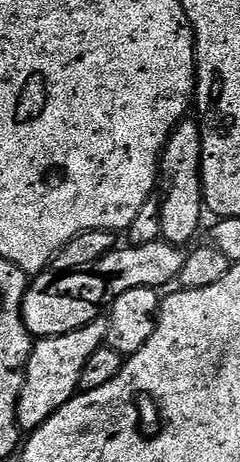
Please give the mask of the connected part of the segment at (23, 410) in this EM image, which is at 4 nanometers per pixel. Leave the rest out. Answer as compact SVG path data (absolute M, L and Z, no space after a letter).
M101 316L88 326L78 328L74 332L66 332L62 336L39 339L32 347L32 355L28 361L28 371L16 418L20 421L21 431L36 430L62 408L80 390L82 367L98 348L105 345L108 336L108 319Z

